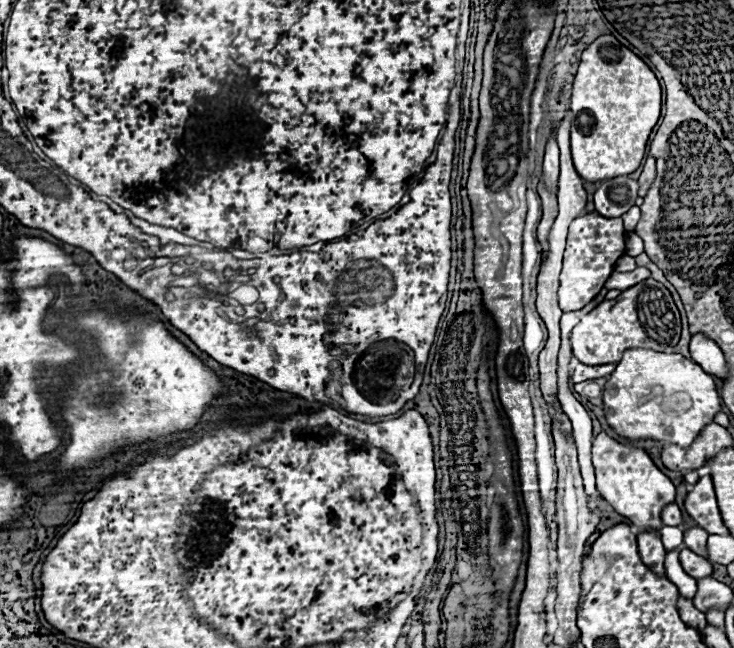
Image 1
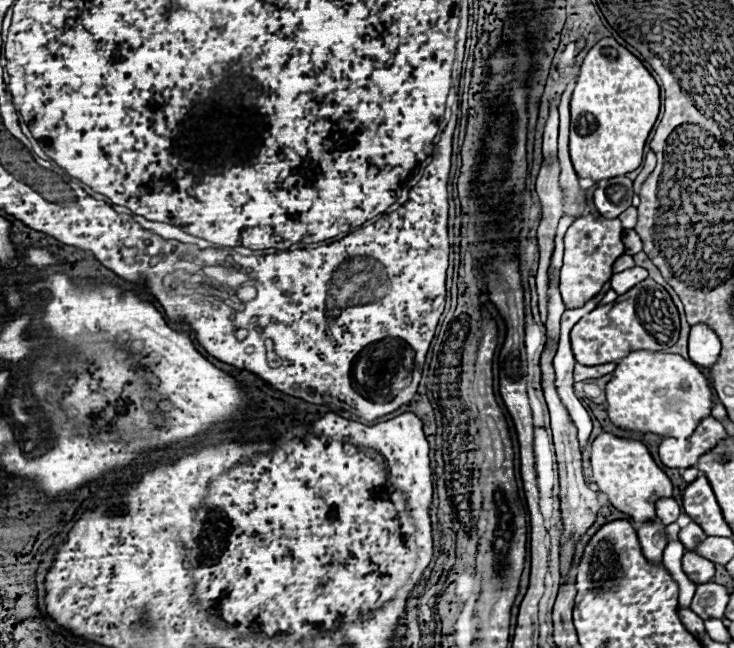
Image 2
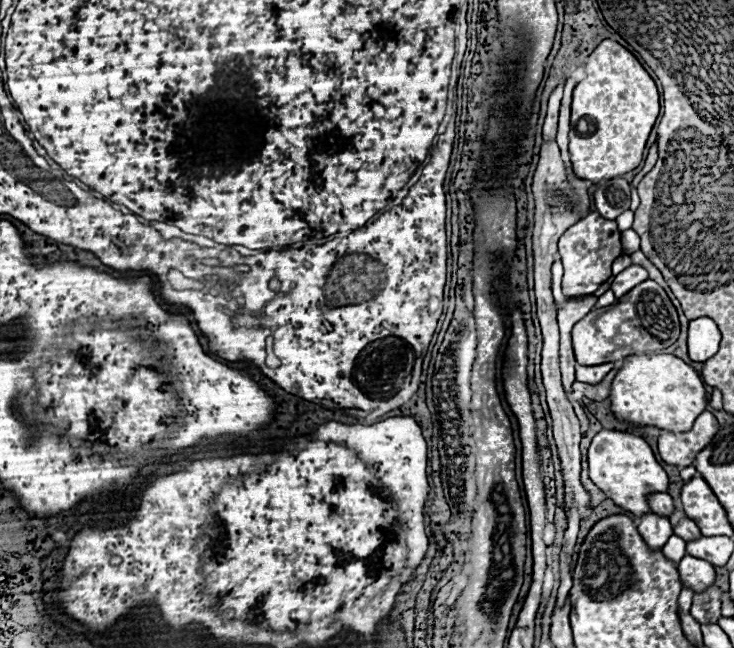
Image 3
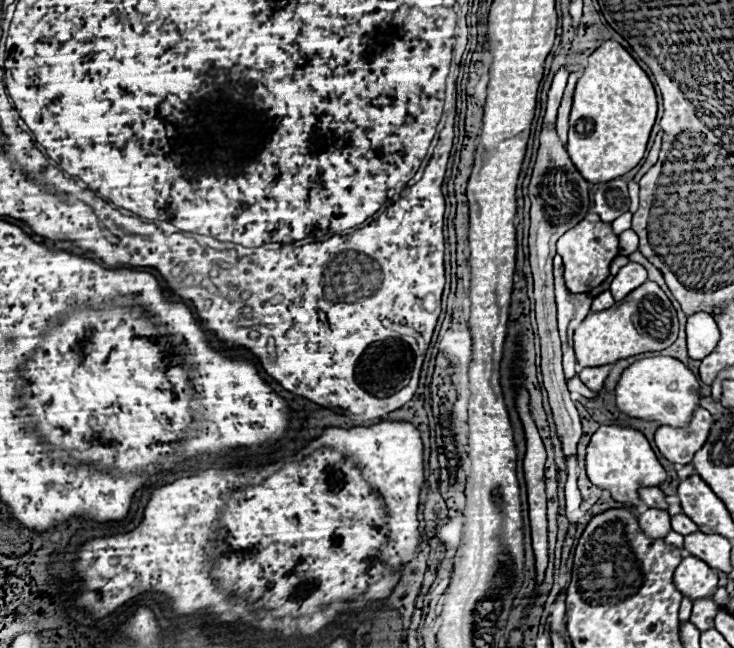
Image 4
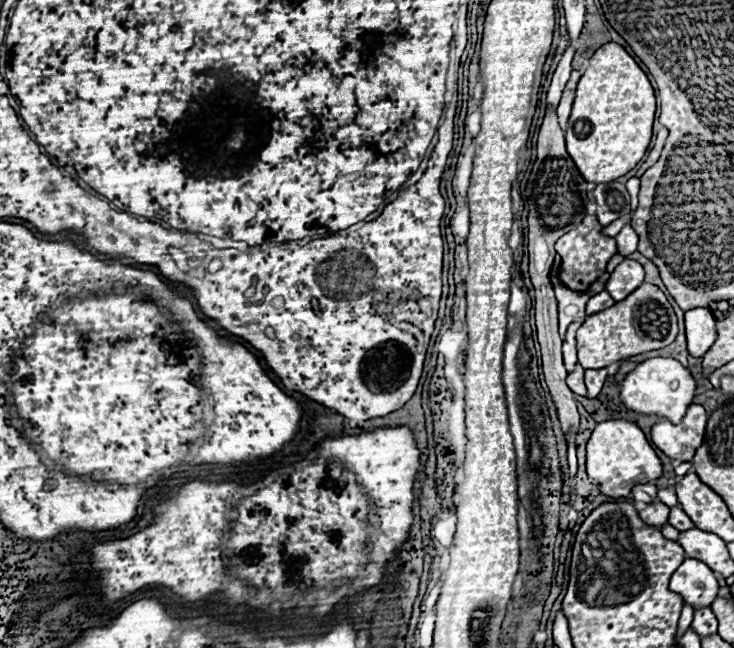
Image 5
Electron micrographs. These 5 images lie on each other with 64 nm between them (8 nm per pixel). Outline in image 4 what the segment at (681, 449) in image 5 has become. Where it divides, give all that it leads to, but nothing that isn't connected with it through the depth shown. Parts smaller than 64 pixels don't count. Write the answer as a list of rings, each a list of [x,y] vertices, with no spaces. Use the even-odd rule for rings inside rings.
[[[696,408],[686,428],[660,426],[654,434],[654,442],[670,462],[690,464],[698,448],[704,446],[712,422],[714,418],[708,410]]]

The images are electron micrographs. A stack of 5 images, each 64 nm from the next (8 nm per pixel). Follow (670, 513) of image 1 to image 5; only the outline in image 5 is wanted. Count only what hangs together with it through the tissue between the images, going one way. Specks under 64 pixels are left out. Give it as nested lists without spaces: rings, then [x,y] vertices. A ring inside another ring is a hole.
[[[638,484],[632,488],[632,500],[650,504],[656,500],[656,492],[658,492],[658,488],[654,484]]]

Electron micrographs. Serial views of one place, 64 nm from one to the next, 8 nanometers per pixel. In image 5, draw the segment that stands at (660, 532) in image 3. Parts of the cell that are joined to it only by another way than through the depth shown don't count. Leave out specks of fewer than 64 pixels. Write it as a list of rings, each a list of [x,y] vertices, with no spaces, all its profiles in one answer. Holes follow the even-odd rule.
[[[662,502],[648,504],[648,506],[640,512],[640,518],[642,518],[646,524],[650,524],[650,526],[662,528],[662,526],[668,522],[668,506],[662,504]]]

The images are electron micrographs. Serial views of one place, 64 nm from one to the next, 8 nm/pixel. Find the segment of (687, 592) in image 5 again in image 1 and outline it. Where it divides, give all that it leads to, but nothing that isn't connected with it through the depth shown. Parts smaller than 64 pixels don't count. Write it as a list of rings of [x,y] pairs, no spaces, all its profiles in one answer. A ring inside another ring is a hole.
[[[682,548],[682,552],[680,552],[680,562],[682,562],[682,568],[686,570],[686,574],[690,574],[690,576],[696,578],[696,580],[706,578],[706,576],[710,576],[710,574],[714,572],[714,570],[712,570],[712,564],[710,564],[706,558],[694,554],[694,552],[688,550],[688,548]]]

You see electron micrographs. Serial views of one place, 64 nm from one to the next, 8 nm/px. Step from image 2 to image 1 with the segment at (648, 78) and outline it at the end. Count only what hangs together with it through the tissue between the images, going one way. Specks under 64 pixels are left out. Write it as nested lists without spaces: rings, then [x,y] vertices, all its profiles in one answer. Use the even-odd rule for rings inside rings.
[[[600,36],[582,52],[570,110],[580,116],[580,122],[584,116],[592,118],[590,126],[572,124],[570,146],[576,172],[588,182],[624,176],[642,164],[648,136],[660,118],[660,84],[634,52],[620,46],[614,36]]]

